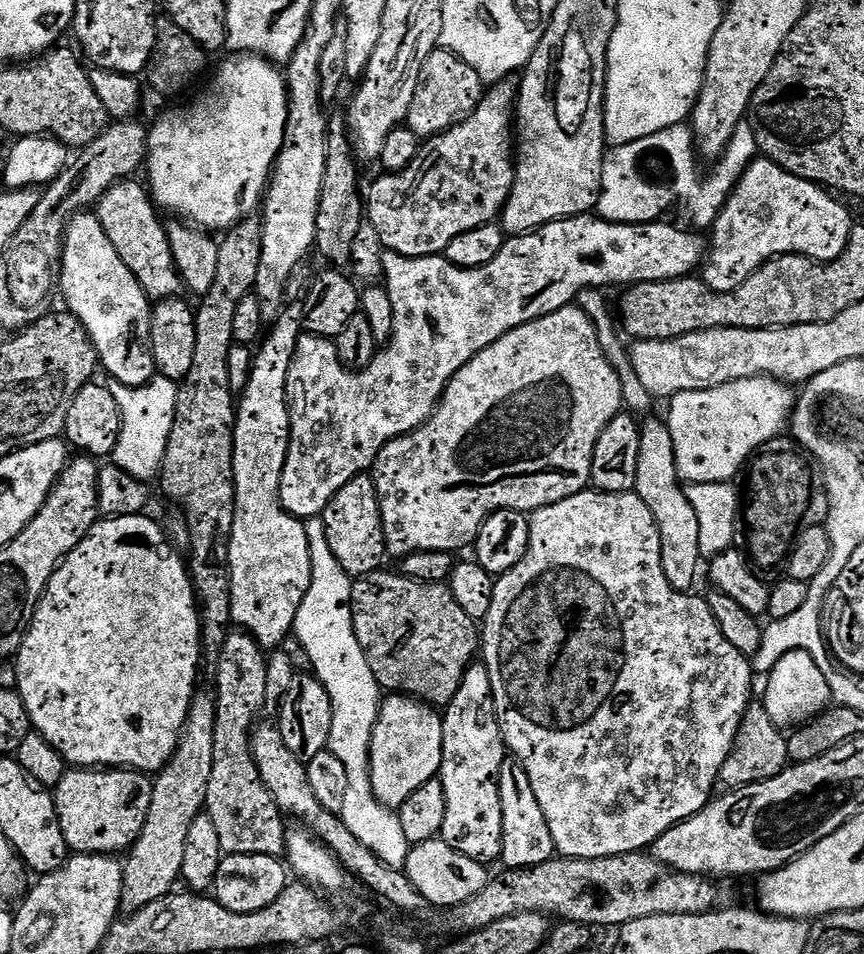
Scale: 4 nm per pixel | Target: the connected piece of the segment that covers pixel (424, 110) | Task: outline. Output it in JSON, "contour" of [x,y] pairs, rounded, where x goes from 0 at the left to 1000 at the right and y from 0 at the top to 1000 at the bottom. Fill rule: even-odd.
{"contour":[[[506,49],[486,70],[486,85],[479,94],[479,107],[475,107],[470,133],[487,145],[505,143],[550,115],[561,95],[561,85],[545,69],[517,50]]]}

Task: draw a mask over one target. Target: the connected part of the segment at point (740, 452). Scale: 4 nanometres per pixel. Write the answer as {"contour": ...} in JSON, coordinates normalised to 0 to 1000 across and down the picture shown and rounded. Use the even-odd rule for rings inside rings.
{"contour":[[[869,394],[868,396],[859,396],[851,398],[844,403],[832,403],[830,407],[818,407],[817,409],[803,409],[802,411],[791,411],[784,415],[777,416],[773,428],[773,436],[771,435],[771,443],[775,451],[775,459],[780,459],[780,480],[782,481],[782,496],[787,499],[788,504],[797,507],[840,507],[851,504],[852,498],[858,498],[859,492],[869,483],[876,472],[883,471],[885,466],[894,461],[903,452],[909,452],[910,441],[916,437],[919,431],[919,411],[912,408],[904,399],[892,394]]]}

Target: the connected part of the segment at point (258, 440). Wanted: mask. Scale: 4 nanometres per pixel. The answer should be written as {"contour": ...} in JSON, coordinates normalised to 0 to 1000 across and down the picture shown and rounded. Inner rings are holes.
{"contour":[[[330,322],[323,328],[325,331],[321,333],[315,348],[313,344],[304,349],[295,366],[289,396],[275,419],[273,450],[269,453],[271,455],[269,496],[273,506],[271,551],[264,573],[269,654],[289,664],[307,681],[323,680],[330,669],[339,666],[345,635],[350,635],[350,627],[354,627],[354,618],[359,618],[359,606],[361,605],[359,568],[354,564],[353,546],[337,541],[324,525],[326,493],[331,488],[332,470],[337,457],[337,440],[333,433],[333,420],[330,416],[332,409],[330,379],[337,377],[341,371],[343,356],[350,349],[348,324],[346,322],[332,323]]]}

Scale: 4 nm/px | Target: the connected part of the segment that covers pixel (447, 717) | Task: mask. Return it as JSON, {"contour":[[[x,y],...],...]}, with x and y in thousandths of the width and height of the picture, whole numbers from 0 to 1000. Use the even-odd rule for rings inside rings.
{"contour":[[[549,694],[539,702],[535,711],[535,719],[530,719],[530,727],[513,743],[512,759],[512,792],[507,817],[516,828],[516,862],[512,862],[508,879],[516,883],[530,895],[539,895],[539,899],[549,899],[549,904],[565,908],[568,901],[579,901],[581,891],[581,836],[579,835],[579,808],[586,795],[583,775],[579,768],[576,748],[569,731],[567,702],[559,694]]]}

